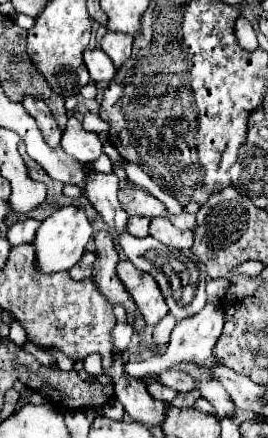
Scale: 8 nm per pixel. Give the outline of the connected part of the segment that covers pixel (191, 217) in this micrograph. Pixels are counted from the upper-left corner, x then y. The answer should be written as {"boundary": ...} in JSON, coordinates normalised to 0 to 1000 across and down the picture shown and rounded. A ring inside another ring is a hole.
{"boundary":[[[679,482],[679,486],[664,486],[664,491],[627,486],[627,500],[634,500],[657,518],[672,518],[672,523],[716,523],[724,509],[731,509],[731,491],[724,491],[724,486],[701,486],[701,482]]]}

